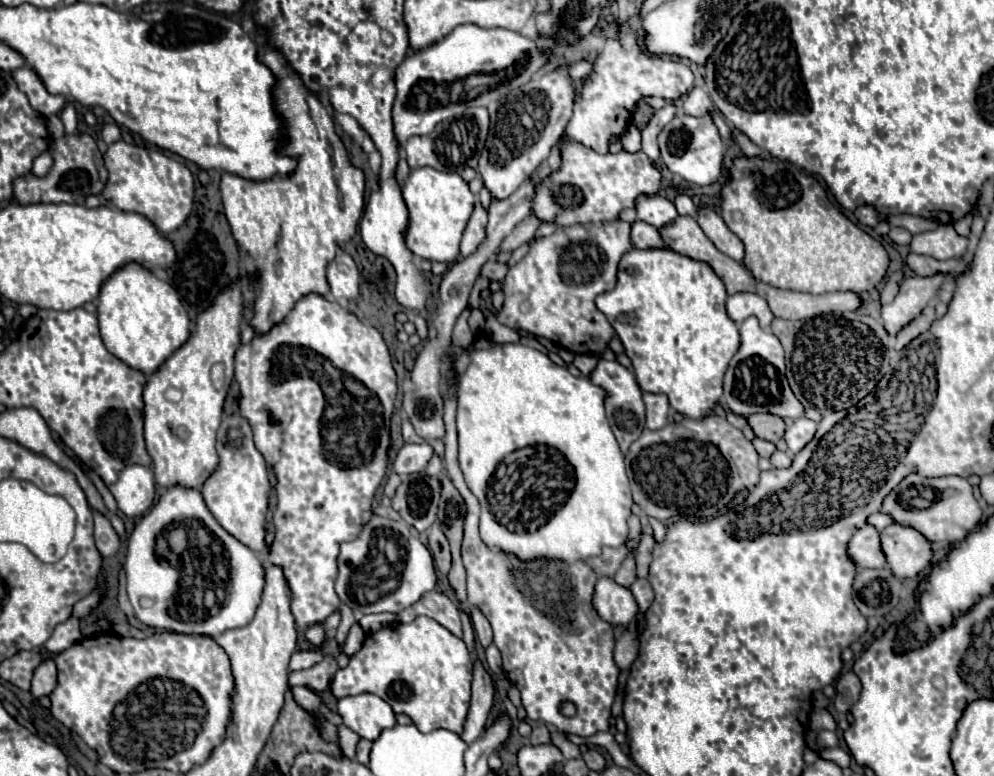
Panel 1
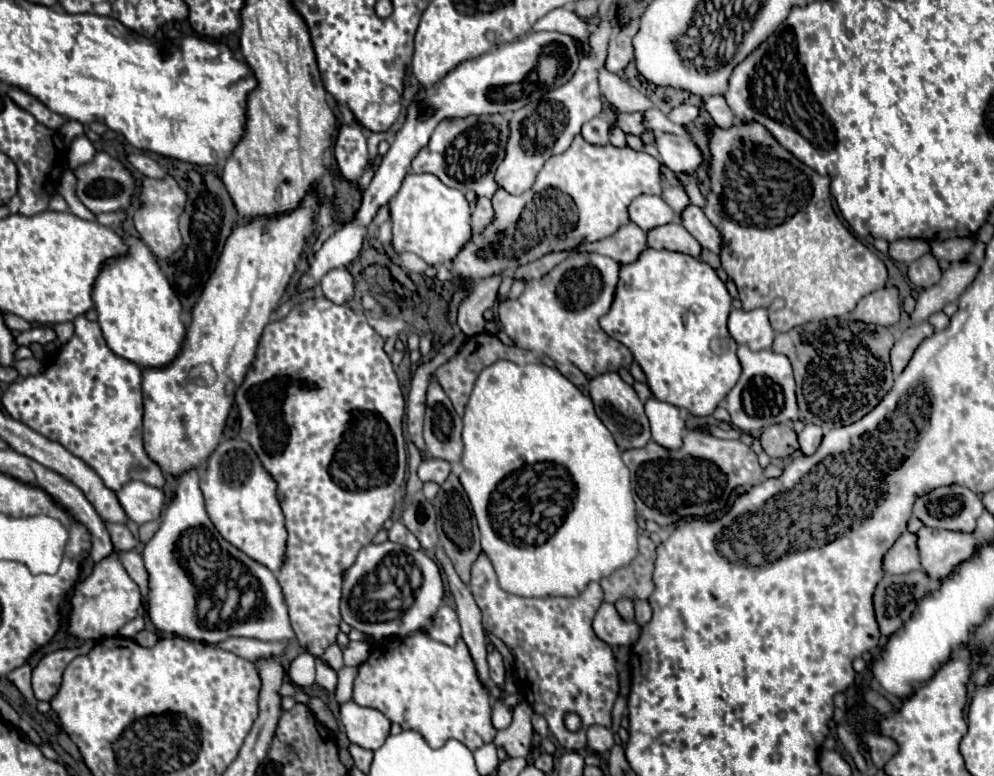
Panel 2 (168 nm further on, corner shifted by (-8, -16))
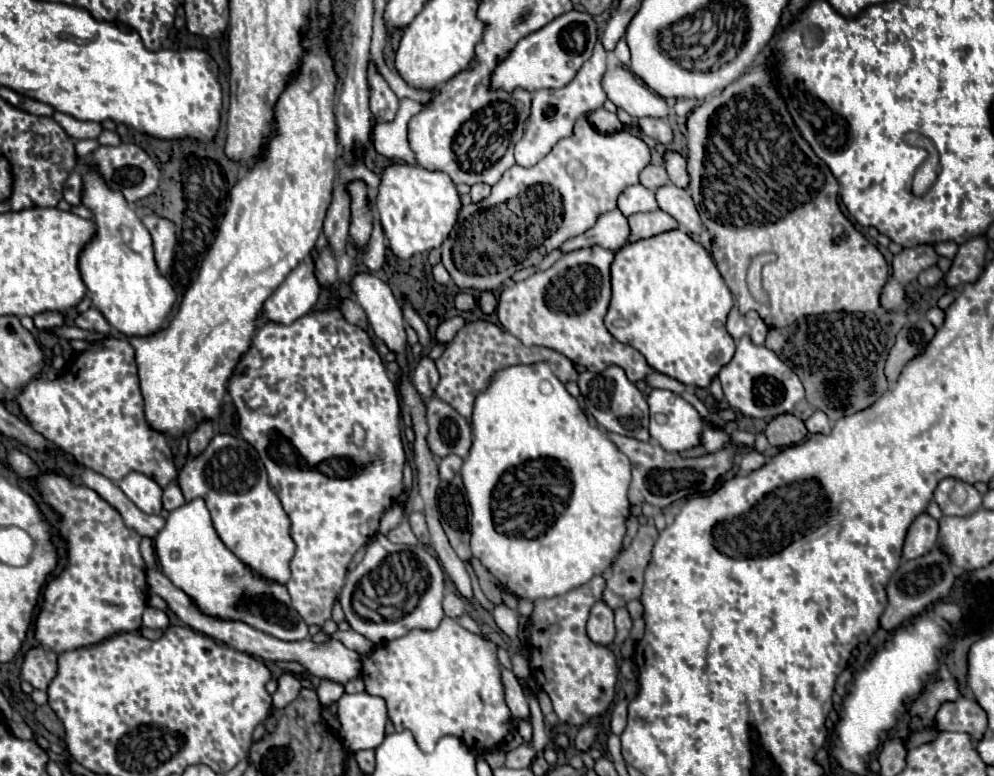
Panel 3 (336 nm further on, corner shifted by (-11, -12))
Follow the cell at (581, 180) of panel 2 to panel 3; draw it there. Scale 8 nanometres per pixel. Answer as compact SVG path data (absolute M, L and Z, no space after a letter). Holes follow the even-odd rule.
M582 118L576 122L574 134L562 138L538 166L512 166L504 172L502 180L492 186L488 200L464 206L452 236L441 246L441 263L462 290L496 290L514 272L538 264L542 260L538 252L540 246L552 252L560 248L564 240L592 228L602 212L614 210L620 192L640 180L640 172L650 160L650 148L638 136L626 130L604 136Z

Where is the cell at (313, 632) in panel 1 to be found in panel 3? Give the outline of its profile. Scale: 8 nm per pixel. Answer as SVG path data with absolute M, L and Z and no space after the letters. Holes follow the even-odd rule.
M320 680L320 686L318 686L316 692L318 692L318 698L320 698L322 706L332 706L344 694L344 686L336 684L332 680Z

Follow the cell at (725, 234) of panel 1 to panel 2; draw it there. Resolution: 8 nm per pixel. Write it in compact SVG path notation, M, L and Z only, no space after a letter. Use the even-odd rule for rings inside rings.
M689 204L683 208L681 212L681 226L707 250L719 254L719 248L721 248L721 234L719 230L709 224L707 216L701 212L701 208Z

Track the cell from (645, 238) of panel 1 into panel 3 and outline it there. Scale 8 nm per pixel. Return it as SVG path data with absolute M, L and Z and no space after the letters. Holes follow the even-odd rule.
M612 210L612 212L602 214L598 218L596 226L590 228L588 232L584 232L572 240L566 240L560 246L560 252L568 254L572 250L592 248L592 246L600 246L610 252L618 252L626 244L628 244L628 218L620 210Z

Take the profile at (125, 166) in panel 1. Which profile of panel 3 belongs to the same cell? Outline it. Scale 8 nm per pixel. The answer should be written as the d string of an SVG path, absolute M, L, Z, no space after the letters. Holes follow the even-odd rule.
M144 216L144 226L148 228L152 240L154 240L154 254L156 264L162 274L167 274L173 266L174 248L176 248L176 224L164 216Z

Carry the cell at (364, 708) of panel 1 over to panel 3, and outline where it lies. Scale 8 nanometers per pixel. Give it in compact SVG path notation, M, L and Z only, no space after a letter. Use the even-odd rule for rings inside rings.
M344 694L338 700L338 718L342 724L340 736L350 752L376 748L384 740L388 722L386 702L372 694Z

